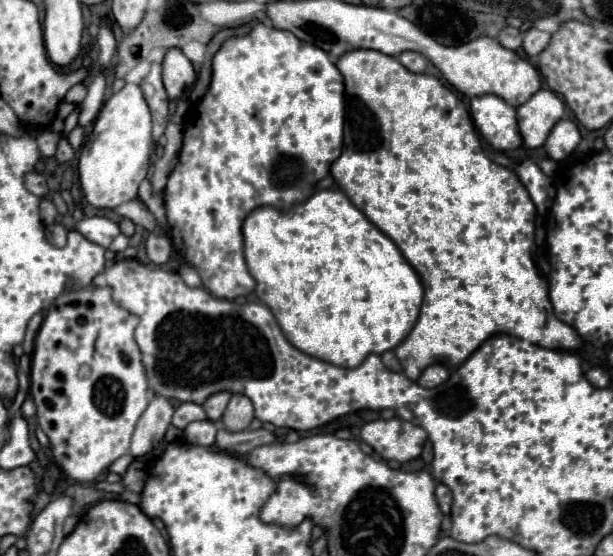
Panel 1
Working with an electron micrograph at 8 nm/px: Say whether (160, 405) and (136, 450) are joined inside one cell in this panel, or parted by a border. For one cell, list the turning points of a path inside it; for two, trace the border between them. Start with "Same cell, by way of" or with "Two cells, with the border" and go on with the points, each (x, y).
Same cell, by way of (150, 425)

